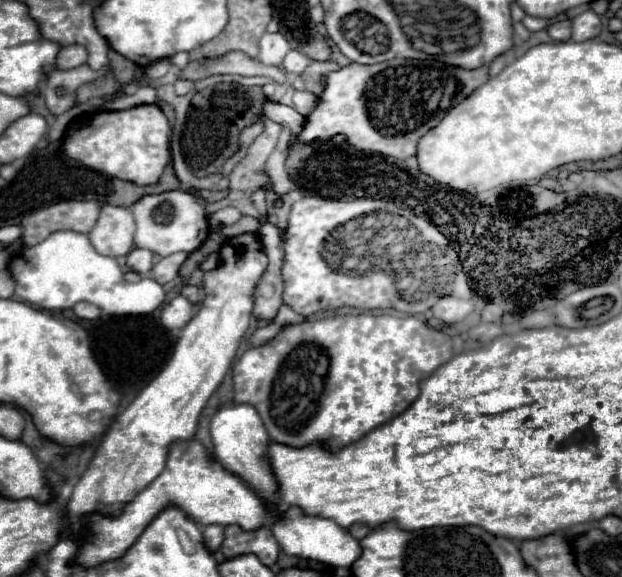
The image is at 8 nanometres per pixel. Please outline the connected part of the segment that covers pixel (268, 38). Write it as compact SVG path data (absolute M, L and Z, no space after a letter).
M264 33L258 43L258 59L270 65L282 65L286 53L290 51L290 43L282 33Z

